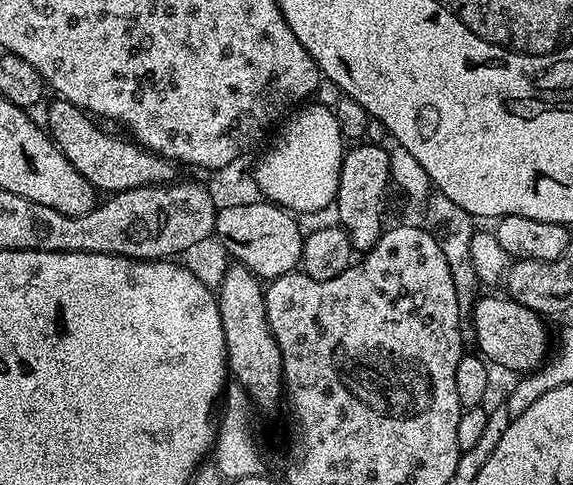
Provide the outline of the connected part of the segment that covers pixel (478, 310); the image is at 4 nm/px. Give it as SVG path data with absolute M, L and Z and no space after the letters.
M481 295L474 304L473 327L477 336L476 348L490 366L502 365L515 375L526 375L540 369L550 356L549 333L545 330L542 314L523 307L507 295Z

